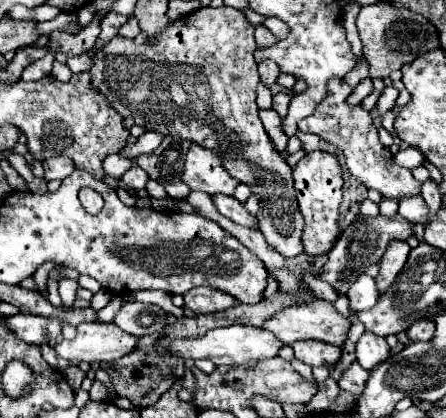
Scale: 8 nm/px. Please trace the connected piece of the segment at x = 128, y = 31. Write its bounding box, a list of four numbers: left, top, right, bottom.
[118,17,140,39]

